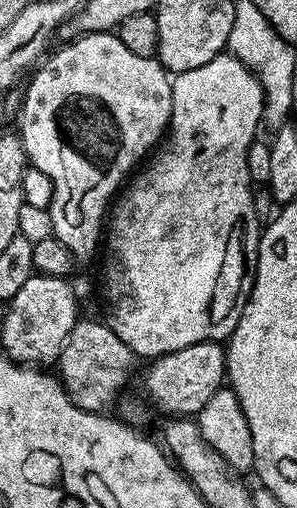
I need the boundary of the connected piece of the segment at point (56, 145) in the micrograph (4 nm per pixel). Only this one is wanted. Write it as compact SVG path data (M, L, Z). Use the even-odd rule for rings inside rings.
M109 31L82 33L62 46L66 47L60 48L54 56L51 54L29 76L29 79L31 79L30 84L26 87L26 96L23 94L20 99L20 112L22 111L22 131L20 130L20 138L22 140L22 147L26 150L29 166L40 169L40 173L47 175L54 186L48 208L50 220L52 221L53 238L64 241L64 245L68 245L68 249L73 253L75 260L82 261L82 259L88 258L97 247L99 250L100 240L104 235L104 220L107 218L108 208L111 206L112 200L119 194L120 188L127 182L131 172L159 146L160 140L165 136L170 126L172 79L166 68L158 62L157 58L136 57L136 53L132 53L132 49L128 49L128 45L124 45L124 41L120 41L117 34Z

